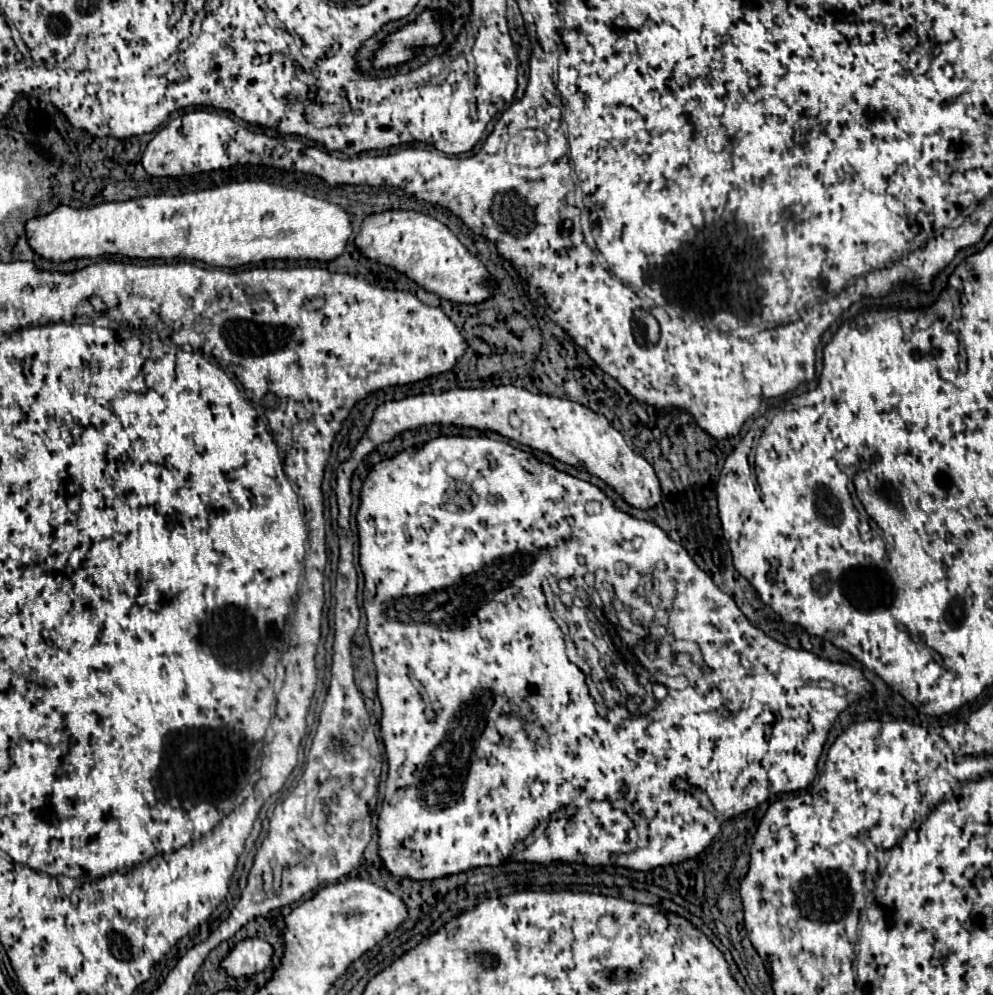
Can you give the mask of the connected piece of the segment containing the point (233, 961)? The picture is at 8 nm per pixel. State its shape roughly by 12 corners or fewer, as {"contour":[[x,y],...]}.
{"contour":[[246,938],[224,958],[222,968],[238,978],[264,972],[272,944]]}

